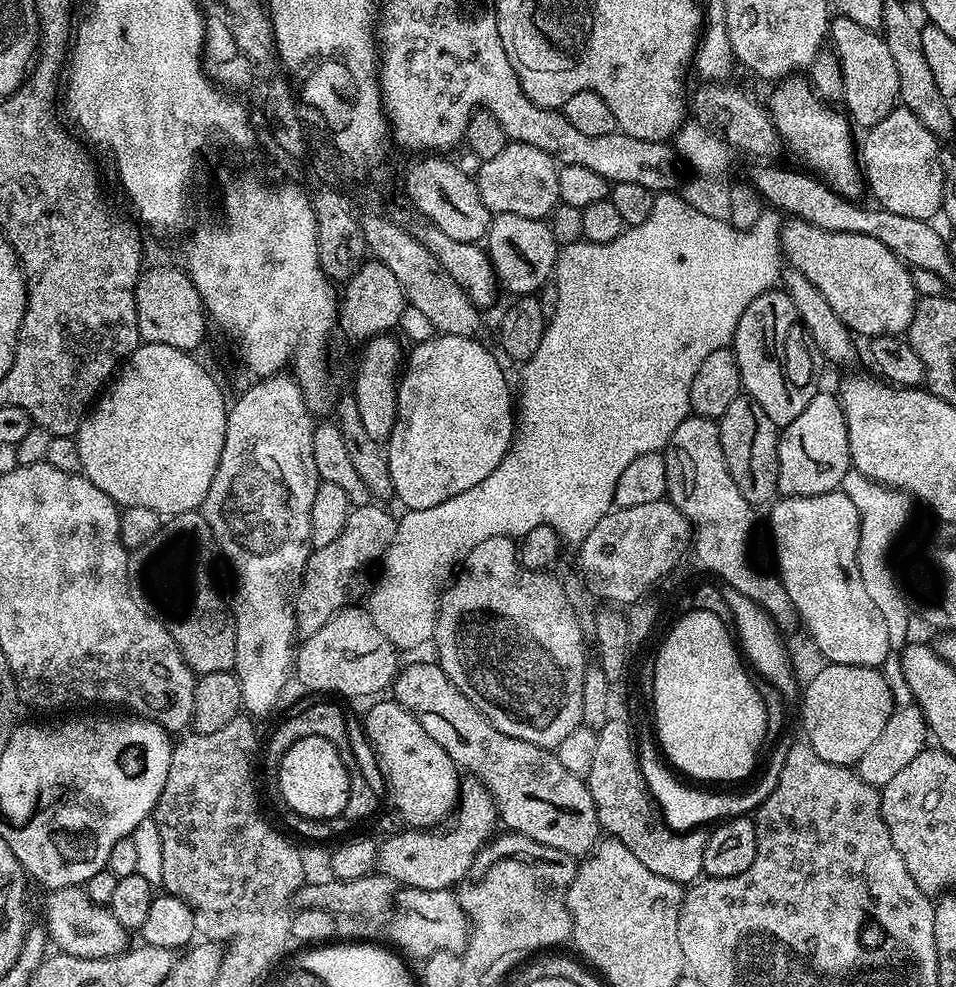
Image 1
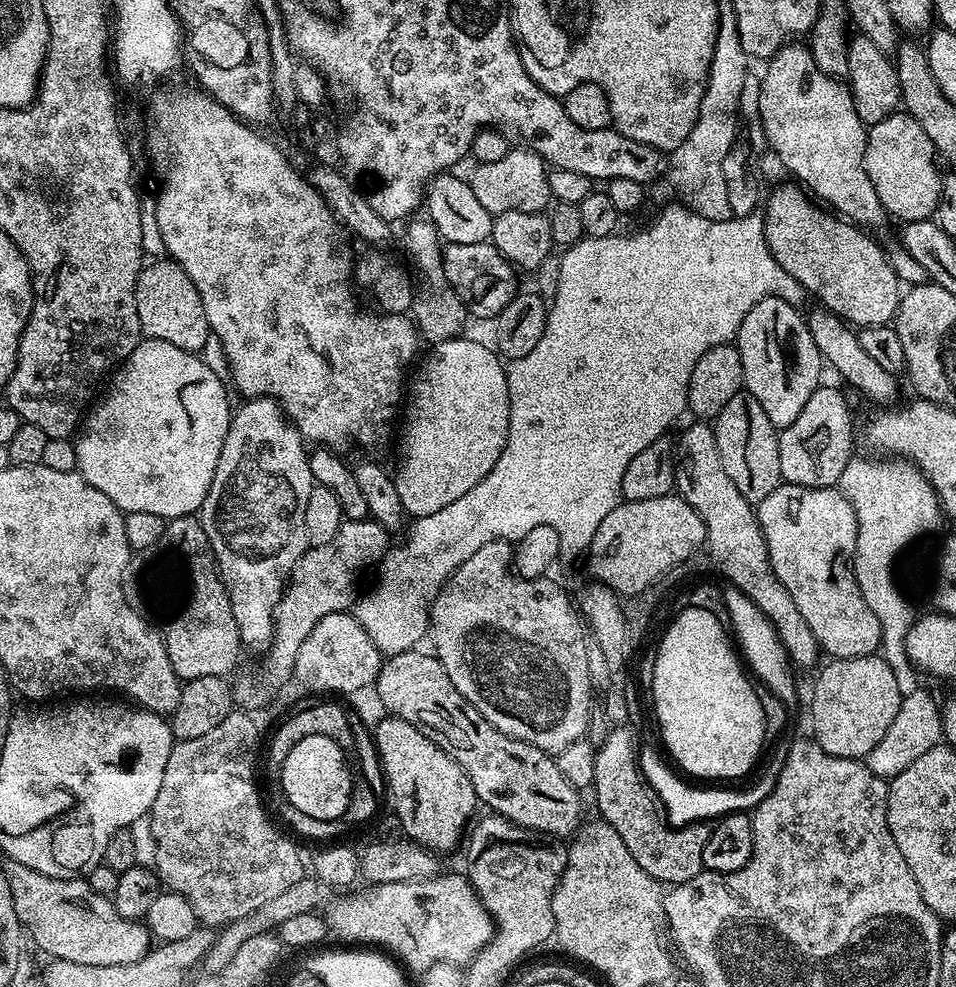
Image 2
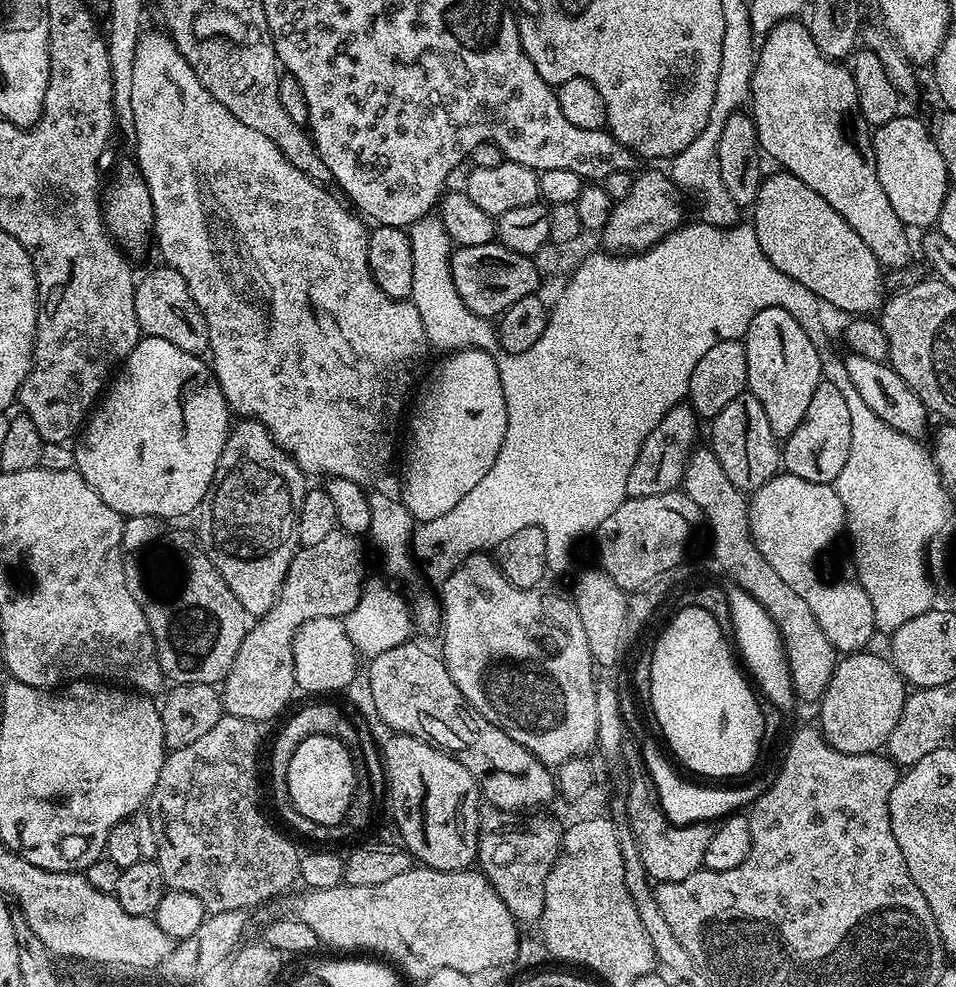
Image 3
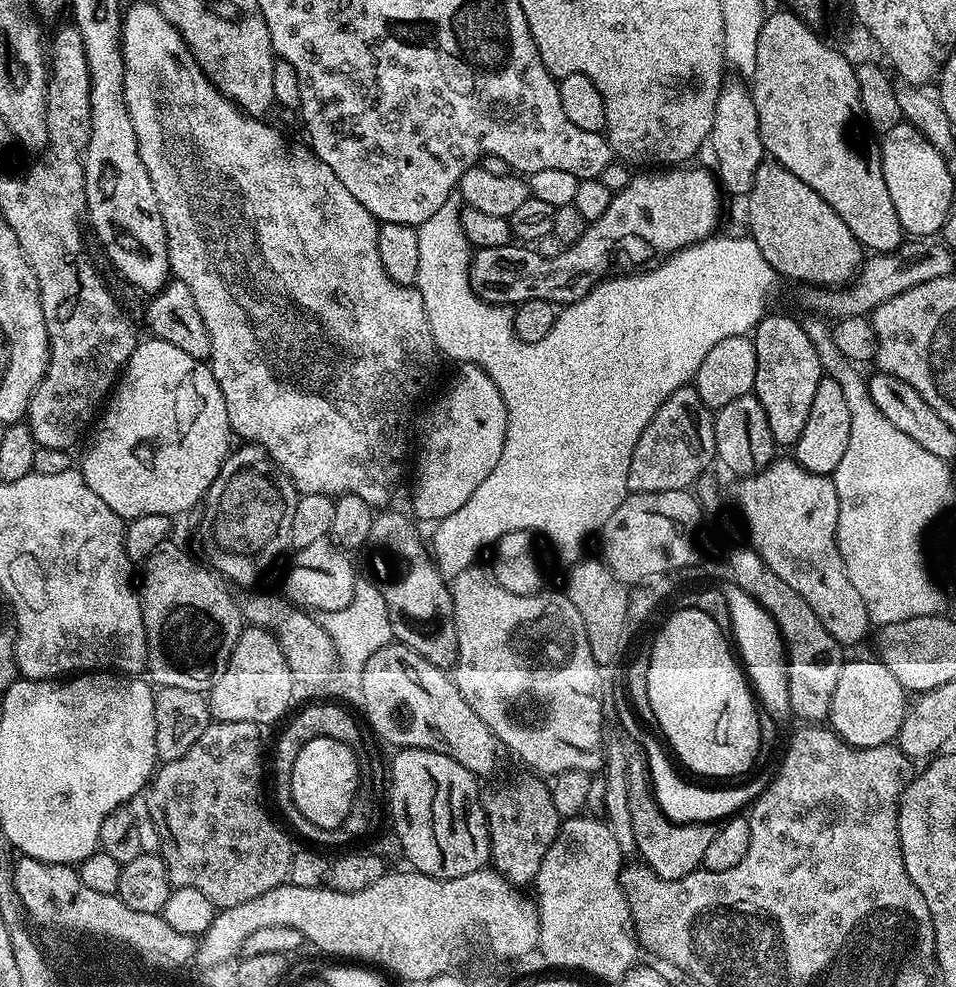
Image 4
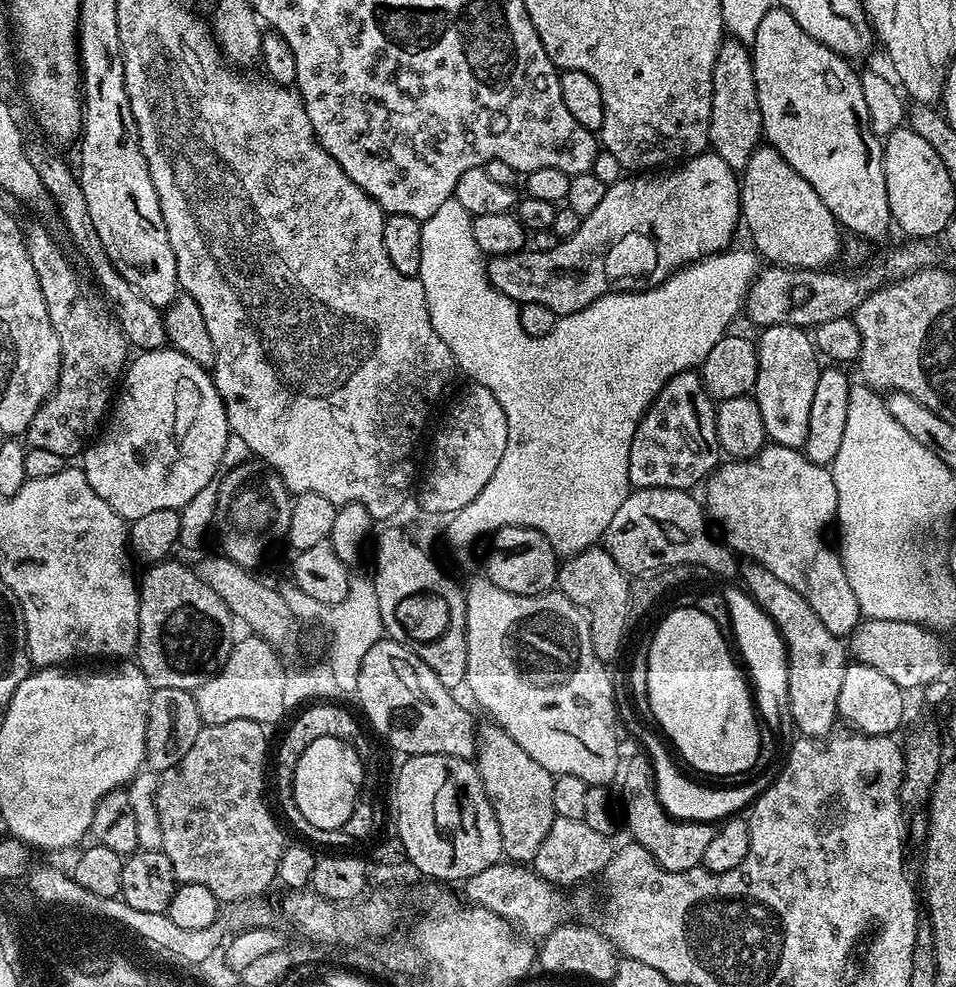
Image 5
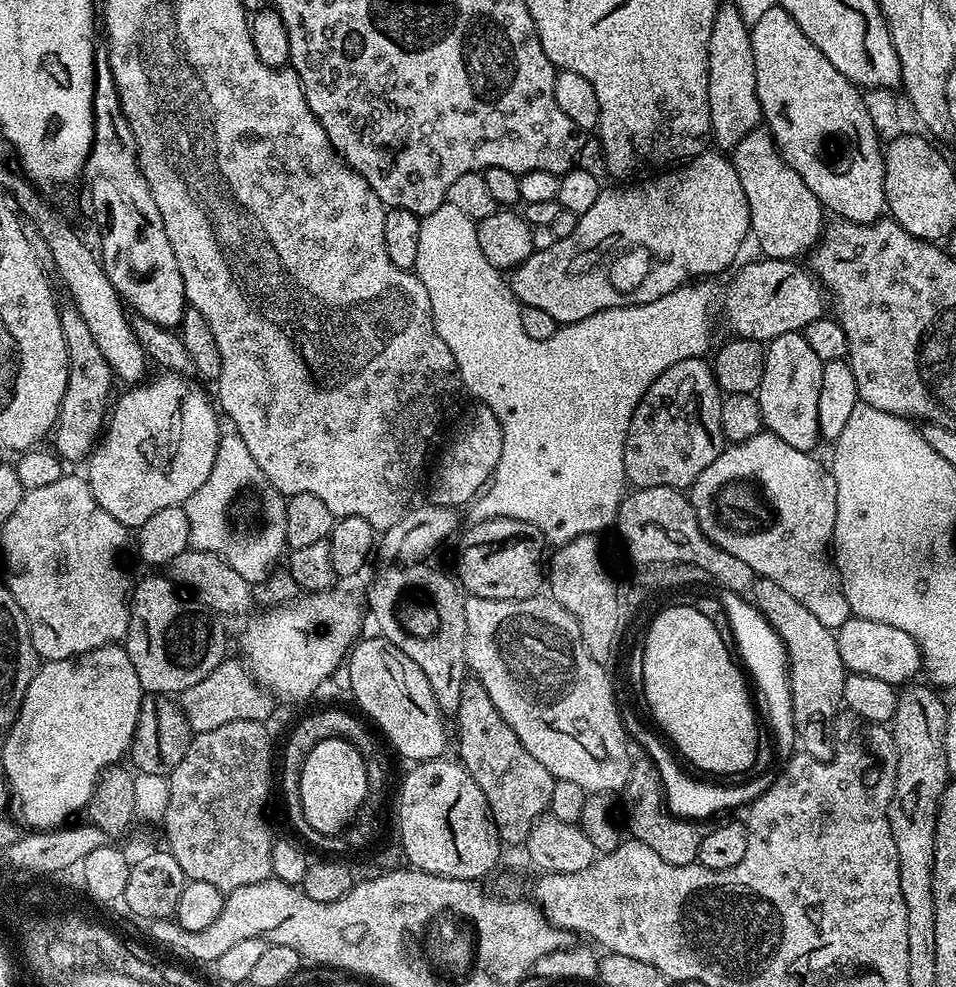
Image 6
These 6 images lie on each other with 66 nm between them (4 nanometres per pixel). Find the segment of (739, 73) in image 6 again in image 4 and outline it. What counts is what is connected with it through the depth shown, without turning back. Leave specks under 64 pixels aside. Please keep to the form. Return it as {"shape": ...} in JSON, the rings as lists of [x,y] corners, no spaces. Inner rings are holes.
{"shape":[[[725,83],[718,94],[718,106],[714,106],[714,126],[710,137],[710,149],[716,155],[718,182],[725,193],[732,196],[747,197],[754,186],[754,174],[758,174],[758,166],[765,163],[766,153],[758,110],[754,106],[749,85]]]}

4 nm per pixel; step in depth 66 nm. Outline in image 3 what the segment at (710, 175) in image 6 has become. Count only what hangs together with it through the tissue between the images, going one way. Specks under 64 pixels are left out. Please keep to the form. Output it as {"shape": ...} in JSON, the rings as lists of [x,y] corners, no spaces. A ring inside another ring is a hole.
{"shape":[[[667,171],[644,172],[641,176],[637,175],[630,186],[630,194],[626,194],[626,198],[613,203],[610,222],[606,222],[602,233],[602,239],[604,239],[603,251],[613,254],[635,254],[645,252],[658,241],[665,240],[675,228],[679,228],[685,223],[683,198],[685,199],[682,195],[682,189],[672,180]],[[496,240],[482,246],[457,247],[452,253],[450,266],[459,297],[472,313],[487,320],[503,315],[519,299],[537,293],[542,283],[533,257],[518,254]]]}

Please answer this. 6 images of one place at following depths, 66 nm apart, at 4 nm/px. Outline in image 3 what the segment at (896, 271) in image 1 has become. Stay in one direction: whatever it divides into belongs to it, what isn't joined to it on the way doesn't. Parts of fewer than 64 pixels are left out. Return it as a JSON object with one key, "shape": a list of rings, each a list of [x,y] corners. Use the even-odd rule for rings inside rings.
{"shape":[[[776,170],[773,176],[765,175],[760,181],[756,202],[751,205],[750,212],[751,225],[758,234],[762,254],[766,254],[766,258],[770,258],[770,262],[778,266],[782,274],[790,274],[790,278],[794,278],[794,282],[802,282],[806,290],[814,290],[814,294],[818,294],[829,309],[852,312],[848,314],[872,314],[883,305],[886,299],[885,273],[870,246],[866,246],[866,242],[854,234],[850,222],[846,222],[846,218],[842,218],[842,214],[838,214],[838,210],[834,210],[834,206],[830,206],[822,194],[814,194],[814,190],[810,190],[810,186],[806,186],[806,182],[802,182],[794,173]]]}

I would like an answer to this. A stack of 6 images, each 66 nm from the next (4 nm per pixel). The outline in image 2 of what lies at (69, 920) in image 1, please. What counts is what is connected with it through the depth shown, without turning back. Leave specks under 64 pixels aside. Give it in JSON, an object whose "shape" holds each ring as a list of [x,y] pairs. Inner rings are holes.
{"shape":[[[10,859],[3,863],[23,931],[32,935],[33,942],[48,958],[78,962],[78,966],[122,966],[138,962],[150,951],[147,927],[139,920],[122,918],[111,899],[95,892],[87,879],[50,878]]]}

